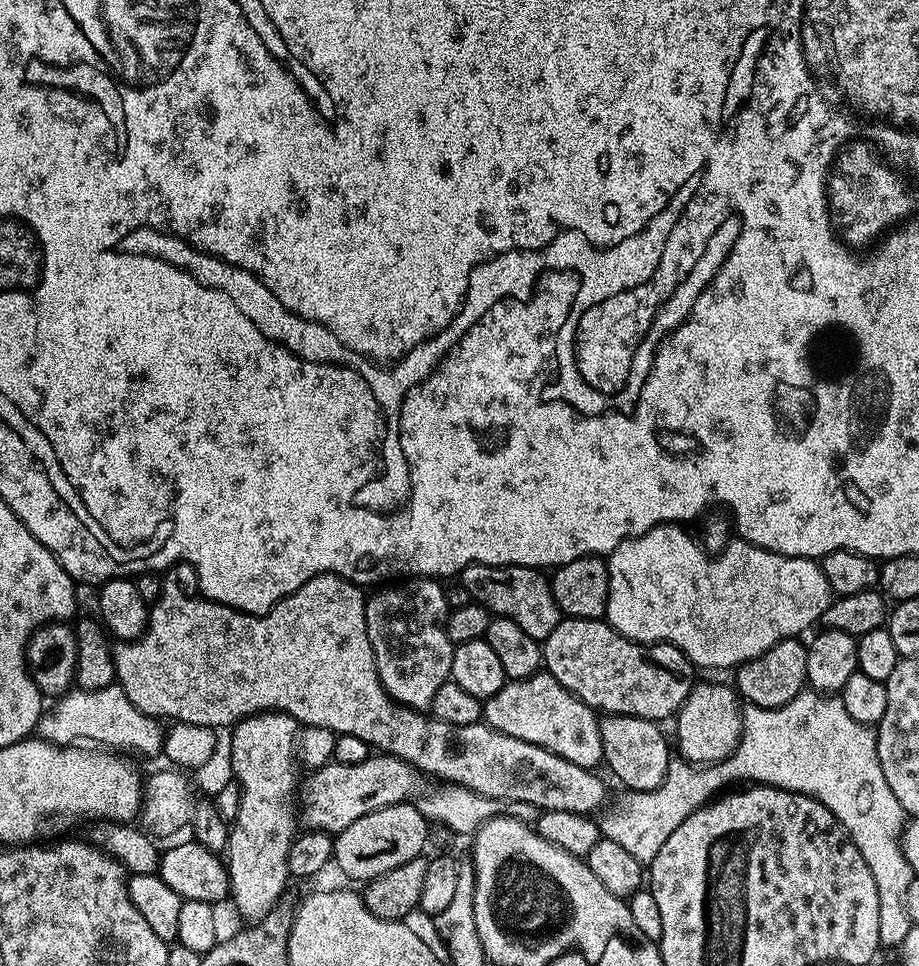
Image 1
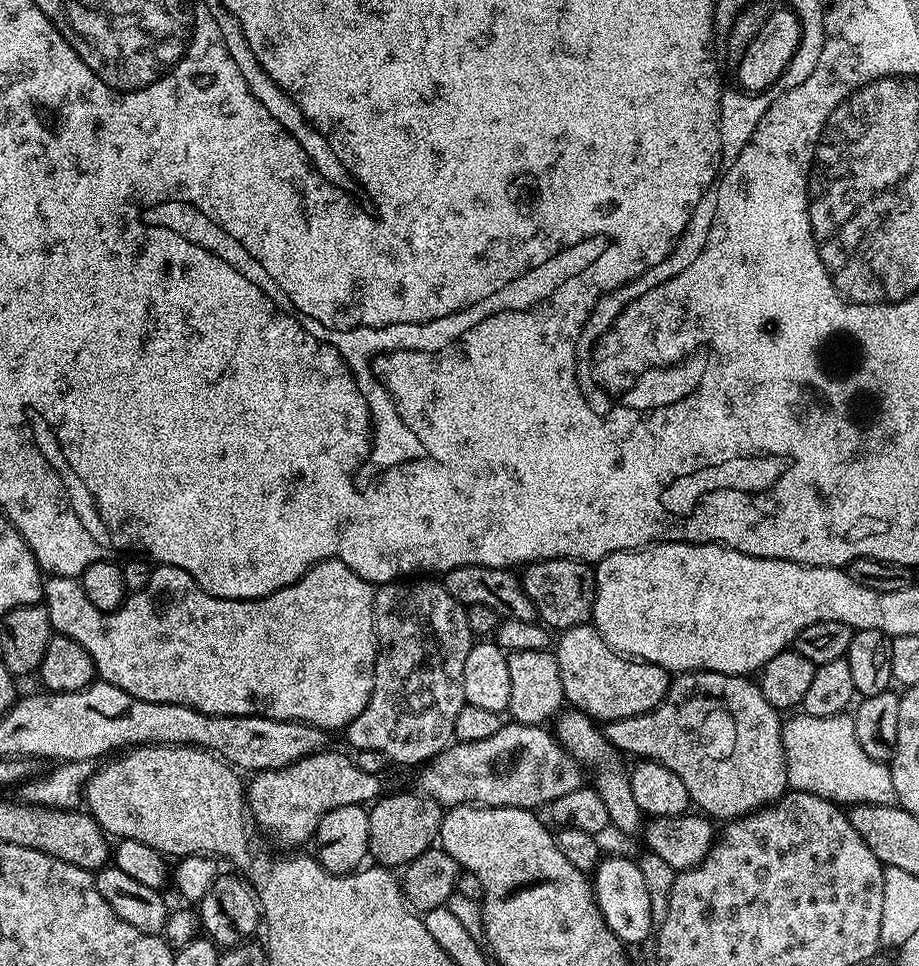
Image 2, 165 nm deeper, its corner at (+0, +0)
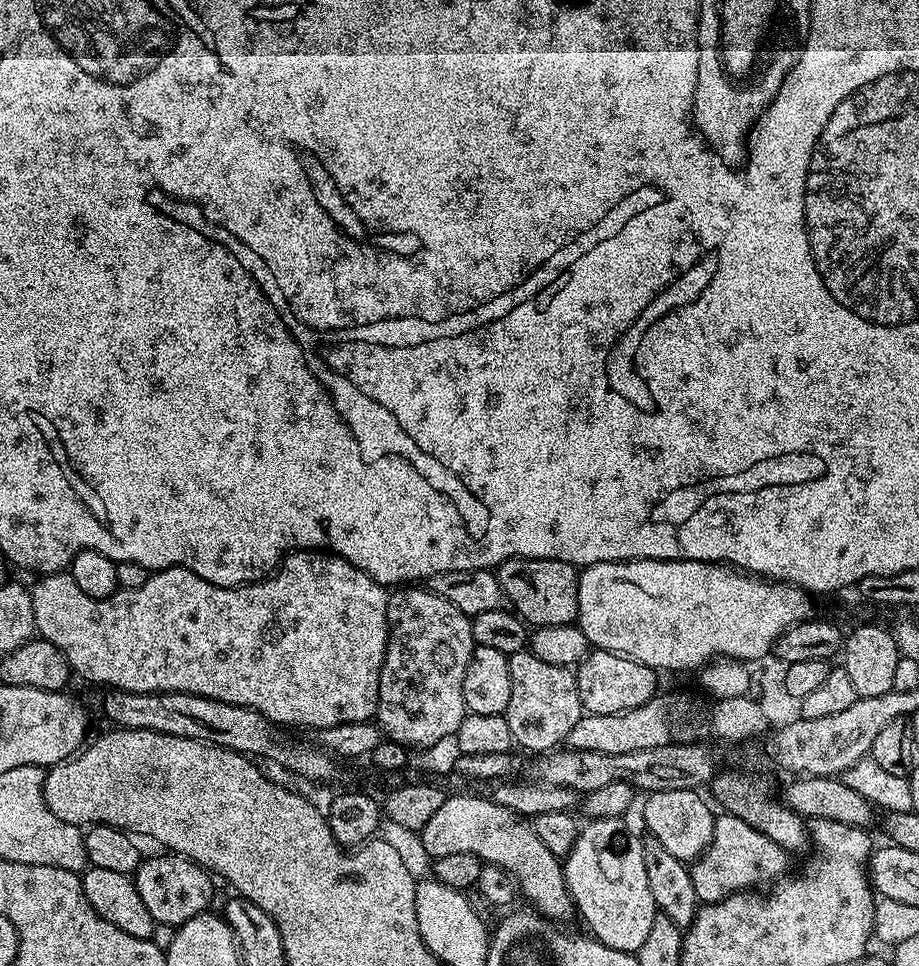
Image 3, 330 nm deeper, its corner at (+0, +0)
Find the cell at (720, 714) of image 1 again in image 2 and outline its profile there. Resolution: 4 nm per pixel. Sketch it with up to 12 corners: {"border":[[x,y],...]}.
{"border":[[681,672],[603,725],[708,818],[784,795],[781,713],[748,676]]}

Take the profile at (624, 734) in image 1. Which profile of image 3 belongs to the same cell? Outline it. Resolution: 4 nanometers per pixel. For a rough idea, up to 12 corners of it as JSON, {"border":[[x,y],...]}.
{"border":[[695,788],[650,792],[644,824],[674,860],[712,841],[713,805]]}

